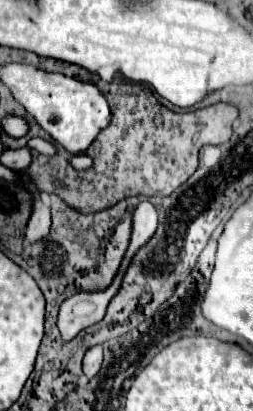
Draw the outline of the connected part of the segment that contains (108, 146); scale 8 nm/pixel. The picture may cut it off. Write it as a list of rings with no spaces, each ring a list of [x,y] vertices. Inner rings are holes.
[[[77,69],[77,77],[85,79],[85,75],[93,75],[89,81],[93,81],[99,91],[105,95],[109,107],[111,107],[111,121],[109,125],[99,133],[99,137],[89,145],[87,155],[93,157],[93,167],[87,171],[75,171],[69,165],[69,151],[57,145],[57,155],[47,157],[47,155],[39,155],[35,149],[31,149],[31,167],[25,171],[25,175],[29,179],[35,181],[35,185],[39,187],[41,193],[57,193],[67,205],[71,205],[75,211],[79,213],[95,213],[95,211],[103,211],[111,205],[115,205],[117,201],[125,199],[125,197],[135,197],[135,195],[145,195],[145,197],[153,197],[153,195],[171,195],[181,183],[185,183],[197,169],[197,153],[203,145],[219,145],[229,141],[229,137],[233,135],[233,121],[237,119],[237,109],[229,103],[215,103],[209,105],[201,111],[189,111],[189,113],[175,113],[175,111],[163,111],[165,107],[155,99],[155,95],[149,91],[147,85],[139,85],[133,83],[129,87],[119,87],[117,81],[103,81],[99,79],[95,73],[87,73],[85,69]],[[59,179],[65,183],[65,189],[55,189],[53,181]]]

